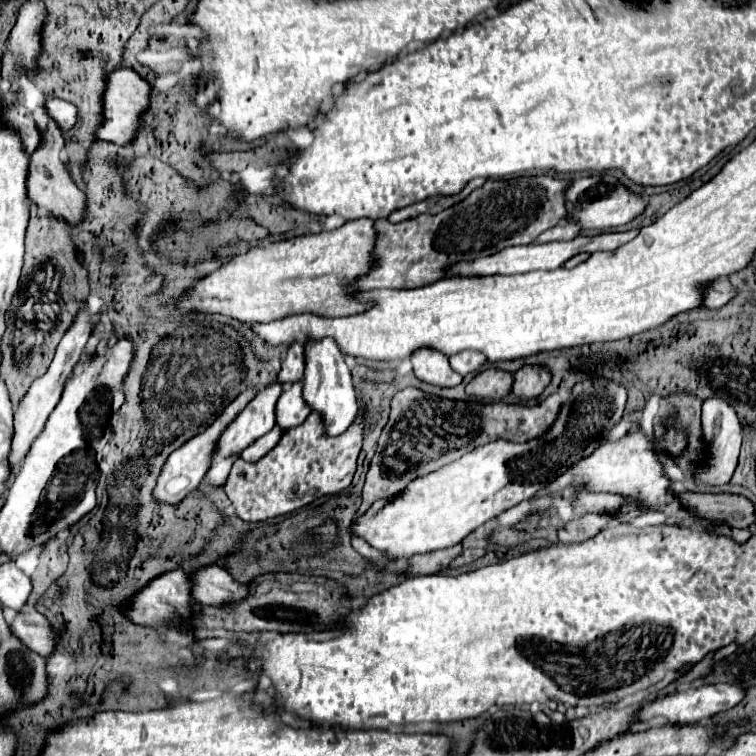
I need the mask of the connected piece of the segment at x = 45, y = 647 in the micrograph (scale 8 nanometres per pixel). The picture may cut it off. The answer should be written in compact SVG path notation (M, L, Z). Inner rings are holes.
M37 611L17 613L11 627L13 635L37 655L45 657L53 651L53 629L49 627L49 621L41 613Z

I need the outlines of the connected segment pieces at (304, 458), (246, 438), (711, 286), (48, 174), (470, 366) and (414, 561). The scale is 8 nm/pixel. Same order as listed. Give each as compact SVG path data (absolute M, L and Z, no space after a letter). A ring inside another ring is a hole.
M311 413L301 425L283 431L277 447L271 449L261 461L247 463L243 459L237 459L231 467L224 491L233 503L237 517L243 521L265 521L291 513L299 507L309 505L317 497L339 493L341 489L349 487L357 467L361 439L361 415L357 415L355 423L343 435L325 437L321 419Z
M271 383L249 401L249 405L231 421L215 445L215 457L239 455L253 441L269 433L275 425L275 403L281 395L281 383Z
M721 277L701 285L699 295L701 295L701 307L723 307L725 301L729 301L735 295L735 289L725 277Z
M39 105L33 111L37 129L41 133L41 145L31 153L29 157L29 177L27 177L27 199L39 207L45 207L49 211L53 211L55 215L61 215L63 219L67 219L71 225L79 221L83 209L85 209L85 195L83 191L73 183L69 171L65 169L65 165L59 159L59 151L63 149L63 133L57 127L57 123L45 113L45 107Z
M461 351L453 357L449 357L451 367L459 373L459 375L467 375L467 373L475 373L483 367L485 363L485 355L475 353L475 351Z
M453 545L453 547L443 549L443 551L433 551L427 555L415 555L409 561L409 573L413 573L413 575L435 573L441 567L447 567L453 561L453 557L457 557L459 553L461 553L461 545Z

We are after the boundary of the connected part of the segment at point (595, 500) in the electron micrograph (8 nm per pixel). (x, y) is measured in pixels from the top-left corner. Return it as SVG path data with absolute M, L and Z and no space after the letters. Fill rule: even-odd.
M581 491L573 499L579 505L587 507L589 513L613 513L623 503L621 495L611 495L611 493L585 493L585 491Z

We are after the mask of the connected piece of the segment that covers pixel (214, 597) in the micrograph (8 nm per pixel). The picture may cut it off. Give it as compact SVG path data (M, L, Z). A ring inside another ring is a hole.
M203 565L193 571L193 597L195 601L205 605L225 605L231 601L241 601L243 597L247 597L247 591L245 587L239 587L239 583L225 569L217 565Z

